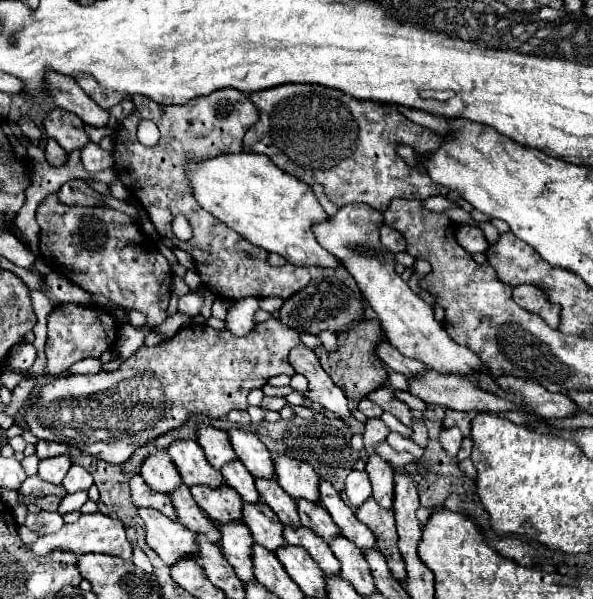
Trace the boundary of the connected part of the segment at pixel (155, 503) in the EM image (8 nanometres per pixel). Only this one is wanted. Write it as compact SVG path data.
M133 475L133 479L129 481L129 487L131 487L131 499L137 507L155 507L155 509L161 509L161 513L165 513L167 517L175 519L173 503L169 501L167 493L153 491L149 485L145 485L145 481L139 475Z

